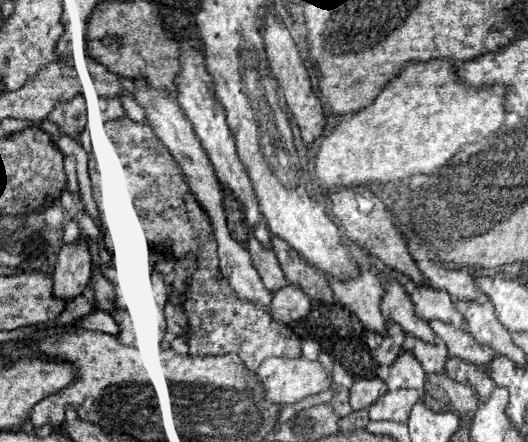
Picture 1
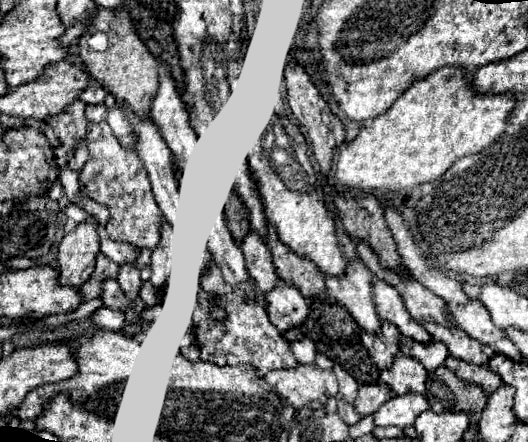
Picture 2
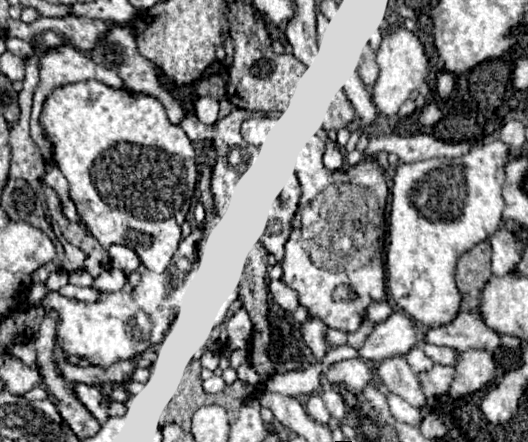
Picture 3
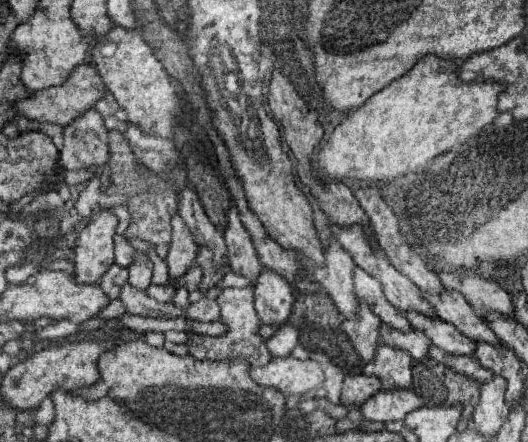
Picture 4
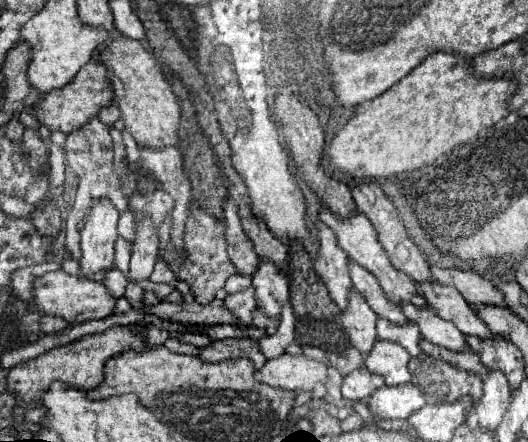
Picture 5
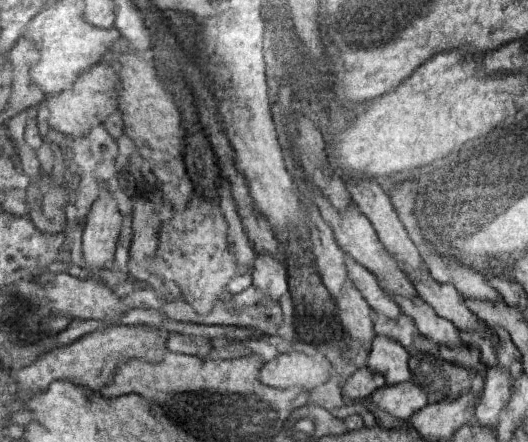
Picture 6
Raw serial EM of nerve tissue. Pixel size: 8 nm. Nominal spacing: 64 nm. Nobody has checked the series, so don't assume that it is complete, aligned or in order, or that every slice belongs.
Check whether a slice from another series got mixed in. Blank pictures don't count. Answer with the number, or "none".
3

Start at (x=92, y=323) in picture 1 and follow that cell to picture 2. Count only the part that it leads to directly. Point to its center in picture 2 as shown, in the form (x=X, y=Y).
(x=105, y=318)

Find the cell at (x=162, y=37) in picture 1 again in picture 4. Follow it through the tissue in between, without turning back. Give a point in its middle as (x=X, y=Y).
(x=134, y=76)

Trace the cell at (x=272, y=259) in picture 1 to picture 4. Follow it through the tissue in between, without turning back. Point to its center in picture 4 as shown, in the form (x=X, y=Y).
(x=243, y=260)

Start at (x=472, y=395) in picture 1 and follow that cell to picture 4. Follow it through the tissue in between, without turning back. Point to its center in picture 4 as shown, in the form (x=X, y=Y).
(x=438, y=386)

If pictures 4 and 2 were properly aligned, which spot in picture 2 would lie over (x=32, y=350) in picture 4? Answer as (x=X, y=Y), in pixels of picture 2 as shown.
(x=16, y=345)

